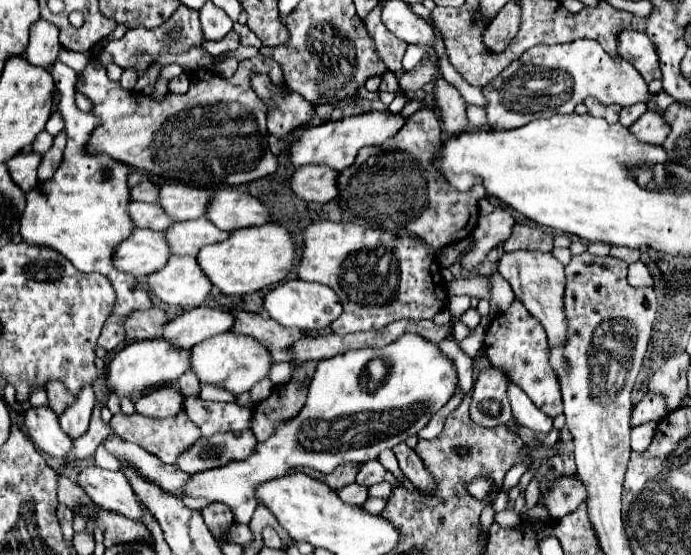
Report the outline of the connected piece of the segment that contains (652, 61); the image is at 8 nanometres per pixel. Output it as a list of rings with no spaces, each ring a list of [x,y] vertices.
[[[630,27],[622,29],[618,37],[618,55],[632,63],[646,83],[662,77],[658,67],[658,53],[646,33],[634,31]]]

